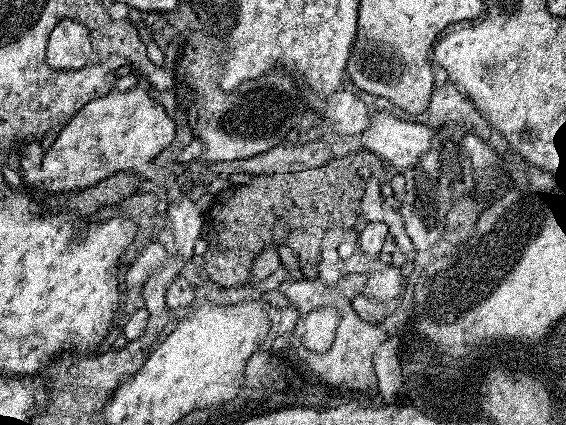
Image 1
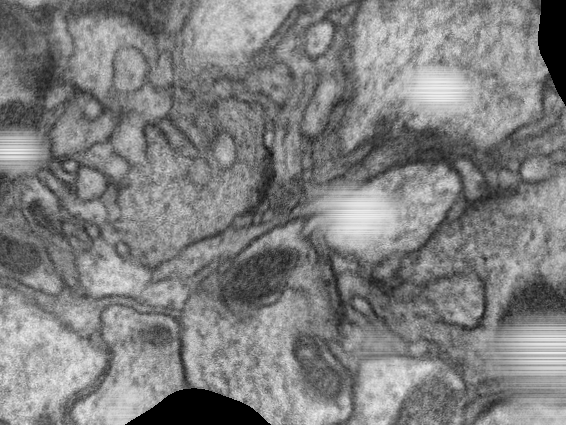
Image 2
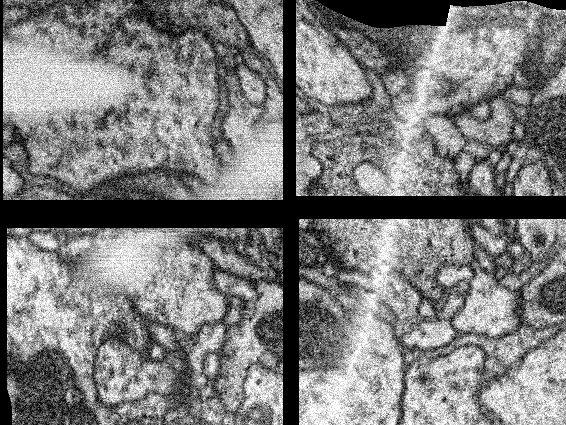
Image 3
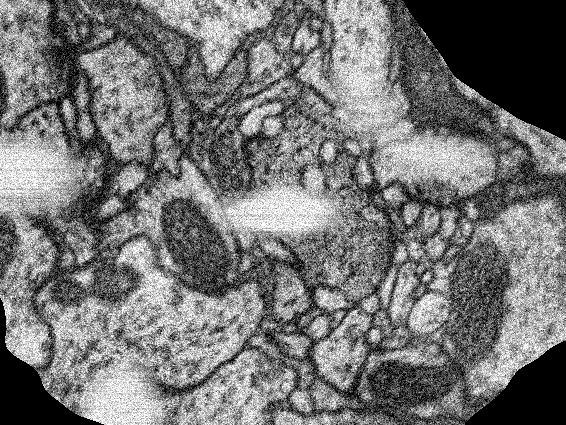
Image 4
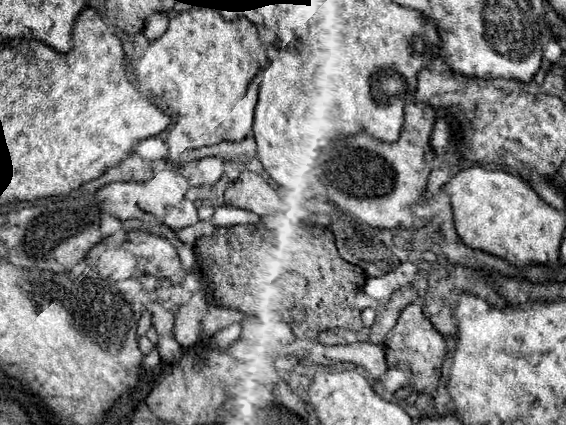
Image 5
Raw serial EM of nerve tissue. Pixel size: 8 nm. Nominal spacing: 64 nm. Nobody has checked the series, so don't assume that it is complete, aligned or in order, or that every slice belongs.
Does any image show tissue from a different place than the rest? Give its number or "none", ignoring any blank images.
none

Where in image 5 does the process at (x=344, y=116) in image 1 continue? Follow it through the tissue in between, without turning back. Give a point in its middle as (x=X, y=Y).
(x=205, y=172)

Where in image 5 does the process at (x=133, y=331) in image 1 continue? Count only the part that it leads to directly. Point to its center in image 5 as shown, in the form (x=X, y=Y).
(x=391, y=380)

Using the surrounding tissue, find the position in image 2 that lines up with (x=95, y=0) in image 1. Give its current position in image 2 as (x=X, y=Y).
(x=446, y=352)

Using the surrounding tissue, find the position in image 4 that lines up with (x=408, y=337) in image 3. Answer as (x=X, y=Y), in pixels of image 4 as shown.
(x=266, y=326)

